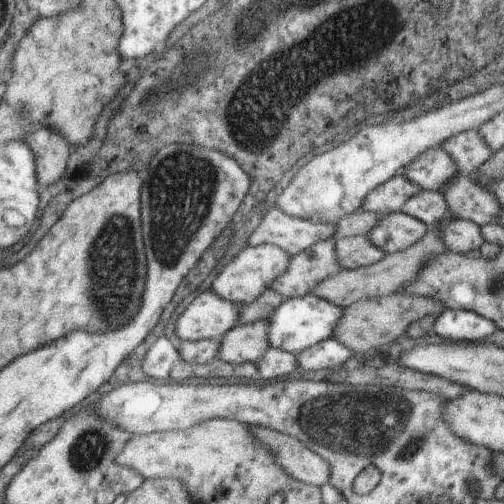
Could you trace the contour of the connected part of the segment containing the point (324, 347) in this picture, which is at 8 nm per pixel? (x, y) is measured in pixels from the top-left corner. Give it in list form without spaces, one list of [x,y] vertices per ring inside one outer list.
[[[330,337],[298,354],[298,370],[301,373],[308,370],[316,372],[322,368],[334,370],[354,356],[356,352],[350,347],[345,347],[334,337]]]

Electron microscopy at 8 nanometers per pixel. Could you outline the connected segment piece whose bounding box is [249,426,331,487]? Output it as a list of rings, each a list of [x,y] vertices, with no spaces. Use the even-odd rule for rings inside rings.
[[[250,426],[249,432],[252,434],[252,437],[256,437],[258,441],[262,441],[271,450],[271,453],[275,456],[275,461],[296,480],[319,487],[330,483],[331,468],[329,462],[324,462],[324,459],[320,458],[319,454],[304,446],[297,438],[273,431],[272,429],[265,429],[264,427]]]

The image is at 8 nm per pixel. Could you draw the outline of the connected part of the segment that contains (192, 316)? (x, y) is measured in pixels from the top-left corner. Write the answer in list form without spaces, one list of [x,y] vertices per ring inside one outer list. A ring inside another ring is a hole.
[[[207,286],[182,312],[172,337],[182,341],[220,340],[239,324],[240,306],[223,299]]]

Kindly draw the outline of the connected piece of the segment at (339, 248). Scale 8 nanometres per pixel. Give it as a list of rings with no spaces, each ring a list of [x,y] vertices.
[[[366,235],[340,238],[335,242],[336,260],[342,269],[371,266],[384,258],[385,253],[372,246]]]

